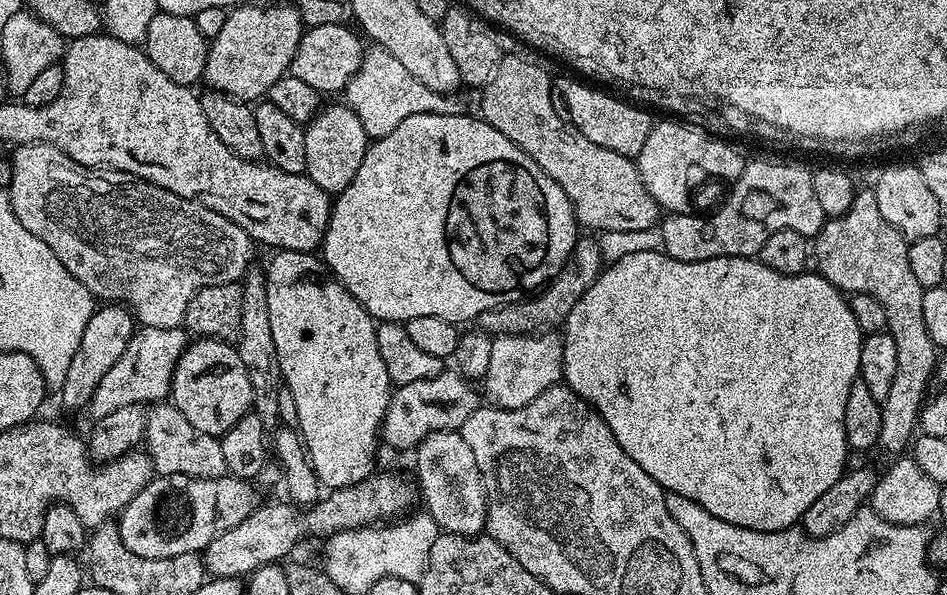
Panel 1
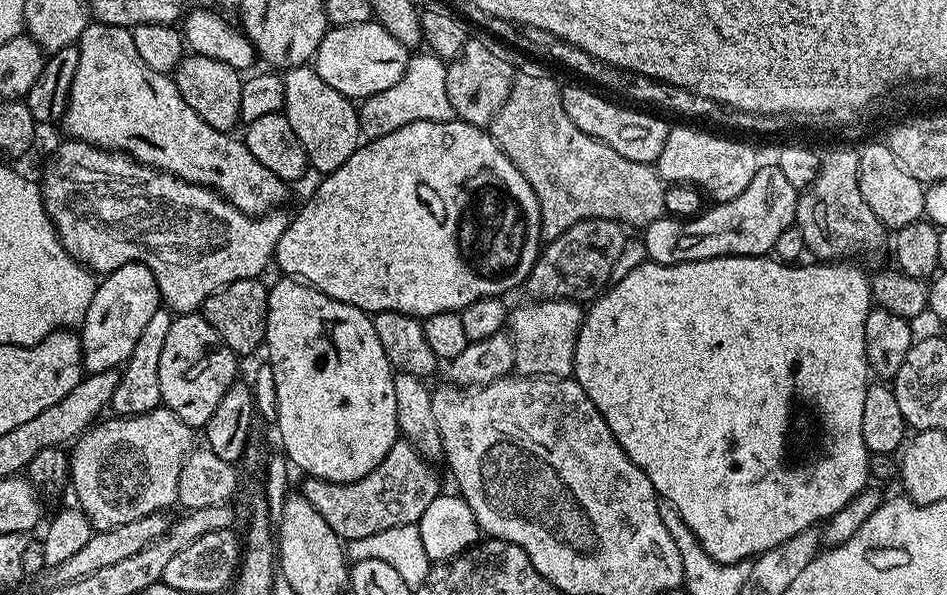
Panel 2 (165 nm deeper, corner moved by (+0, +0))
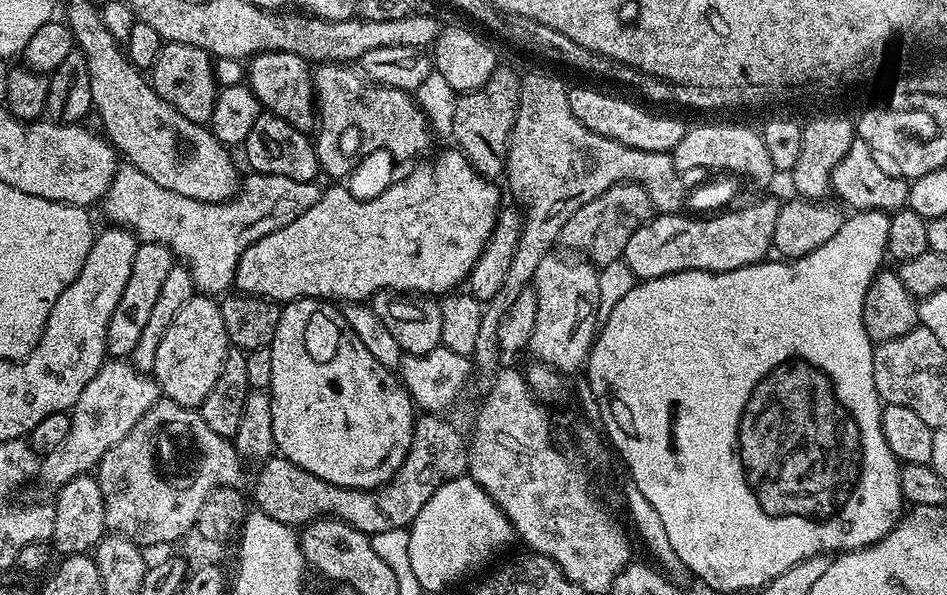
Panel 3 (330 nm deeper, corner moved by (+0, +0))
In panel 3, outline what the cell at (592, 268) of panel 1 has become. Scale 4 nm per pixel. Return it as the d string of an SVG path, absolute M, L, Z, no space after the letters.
M615 184L610 186L610 190L598 194L594 202L586 202L586 206L574 210L574 214L568 216L566 226L560 228L559 243L573 248L576 251L573 253L593 265L612 264L623 257L626 242L630 242L633 234L648 223L653 215L650 194L646 194L641 184Z

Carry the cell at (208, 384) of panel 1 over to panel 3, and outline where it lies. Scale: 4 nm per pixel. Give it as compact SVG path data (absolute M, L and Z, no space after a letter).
M197 294L178 310L174 322L170 322L166 334L162 334L151 375L167 399L178 402L183 408L199 409L206 394L214 390L218 374L222 374L229 347L226 322L222 322L219 303L207 294Z

